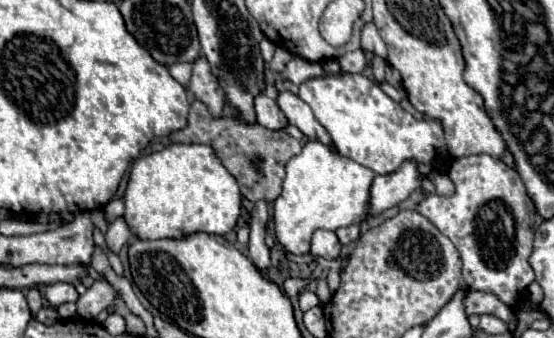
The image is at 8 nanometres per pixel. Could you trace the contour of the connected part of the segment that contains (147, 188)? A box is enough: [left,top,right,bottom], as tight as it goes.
[124,144,240,240]

